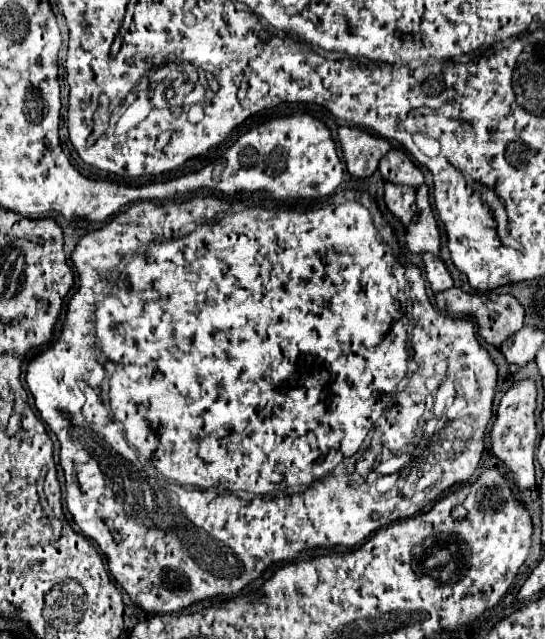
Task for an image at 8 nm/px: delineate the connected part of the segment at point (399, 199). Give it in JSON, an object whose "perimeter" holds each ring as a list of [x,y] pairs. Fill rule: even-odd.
{"perimeter":[[[386,183],[386,189],[384,189],[386,207],[396,219],[400,219],[400,223],[404,227],[410,225],[410,221],[416,213],[414,195],[416,195],[416,191],[410,189],[410,187],[400,187],[400,185],[394,185],[394,183]]]}

